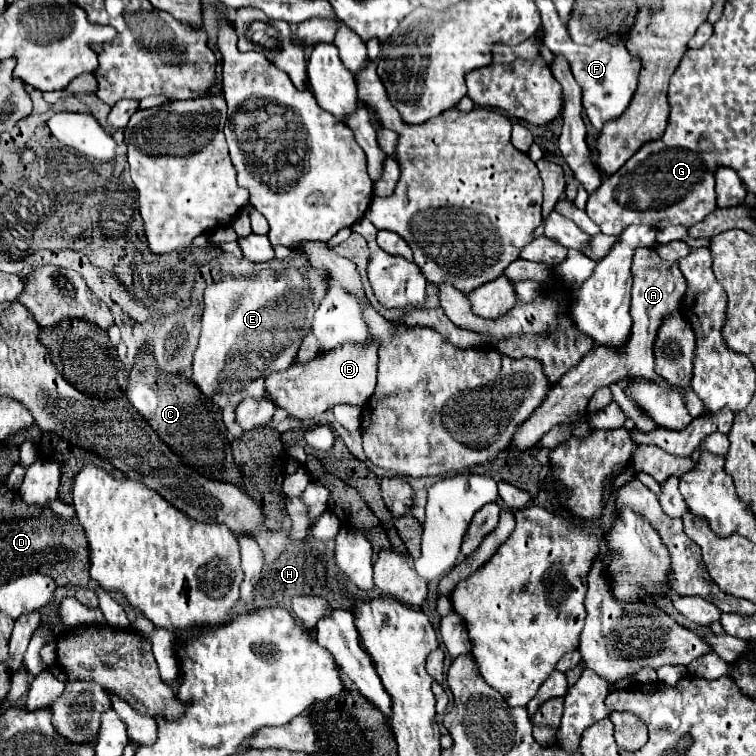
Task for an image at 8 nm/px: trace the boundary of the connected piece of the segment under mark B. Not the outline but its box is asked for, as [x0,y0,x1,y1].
[266,341,378,419]

